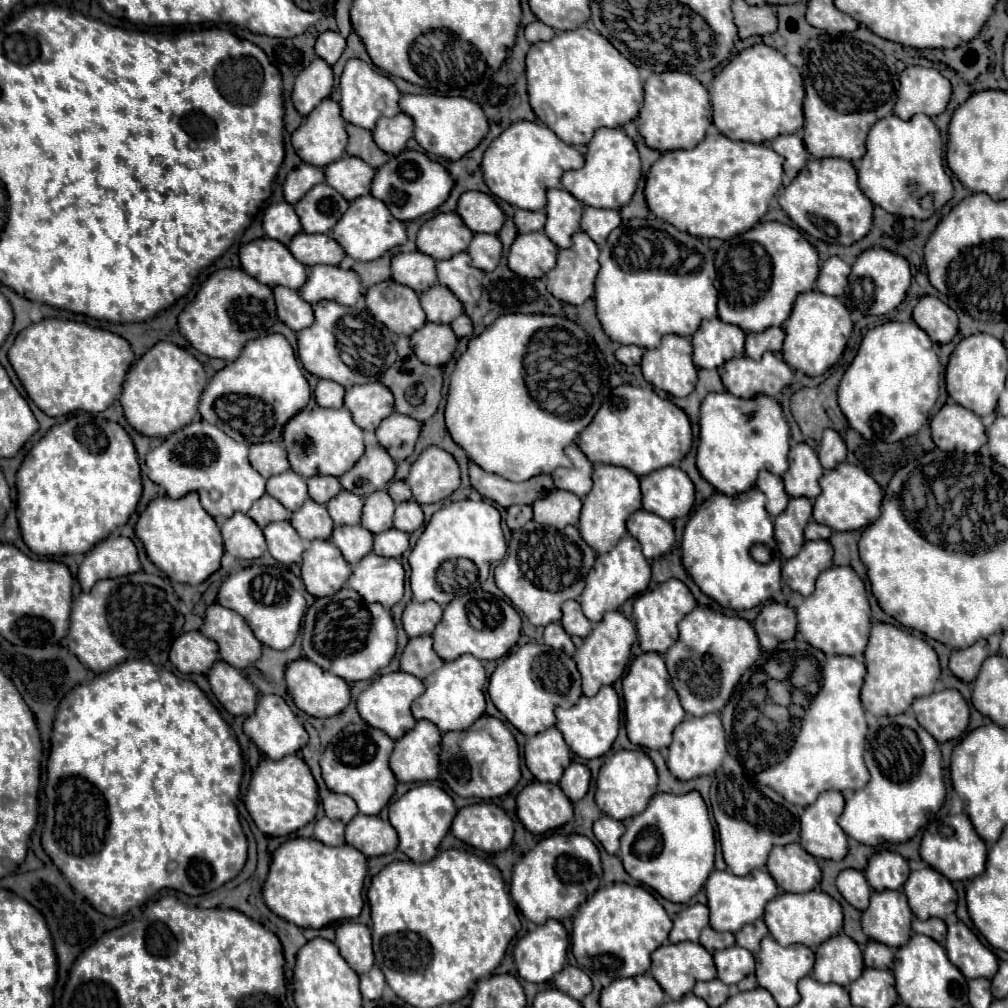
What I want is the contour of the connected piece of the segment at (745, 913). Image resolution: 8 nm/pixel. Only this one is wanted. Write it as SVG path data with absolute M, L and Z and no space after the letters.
M714 870L706 880L706 898L710 908L710 926L716 932L738 932L744 924L758 920L766 904L776 896L778 888L772 876L764 870L752 870L748 876L734 876L728 870Z

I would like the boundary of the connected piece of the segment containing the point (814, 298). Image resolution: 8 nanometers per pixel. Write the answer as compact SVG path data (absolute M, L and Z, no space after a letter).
M810 290L796 298L792 314L784 322L784 332L786 332L782 348L784 362L792 370L800 370L806 376L820 376L840 360L846 342L852 334L852 320L846 306L838 298L824 296L818 290Z

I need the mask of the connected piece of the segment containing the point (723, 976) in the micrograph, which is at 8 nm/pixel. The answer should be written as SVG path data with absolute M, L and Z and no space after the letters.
M732 946L726 950L716 950L714 952L714 964L718 972L718 980L724 982L726 986L738 984L744 976L754 972L754 956L752 952Z

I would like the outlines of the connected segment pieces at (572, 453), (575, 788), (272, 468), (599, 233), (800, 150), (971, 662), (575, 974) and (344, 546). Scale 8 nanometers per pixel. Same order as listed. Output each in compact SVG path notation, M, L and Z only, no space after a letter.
M570 444L564 450L564 454L570 458L572 466L558 468L556 472L552 472L554 486L564 488L564 490L584 498L592 488L592 464L576 444Z
M572 762L572 764L564 770L564 776L562 776L562 780L560 780L562 792L564 792L572 802L578 802L580 798L584 798L588 786L590 786L590 770L588 770L588 766L584 766L584 764L580 764L580 762Z
M280 442L250 446L250 464L262 478L270 478L274 474L282 474L290 470L286 452Z
M584 208L582 216L582 230L596 242L604 242L608 234L620 226L620 214L618 210L604 210L604 208Z
M796 134L778 136L772 140L772 150L784 158L784 174L792 180L808 160L808 152L802 144L802 138Z
M978 640L976 644L972 644L970 648L964 648L964 650L954 650L950 656L950 672L958 680L968 684L978 676L980 664L986 660L988 654L990 654L990 650L988 650L986 640Z
M566 966L552 978L552 984L574 1000L582 1000L592 992L592 980L578 966Z
M336 526L332 532L332 542L342 552L348 564L360 562L368 552L372 552L374 534L364 526Z

